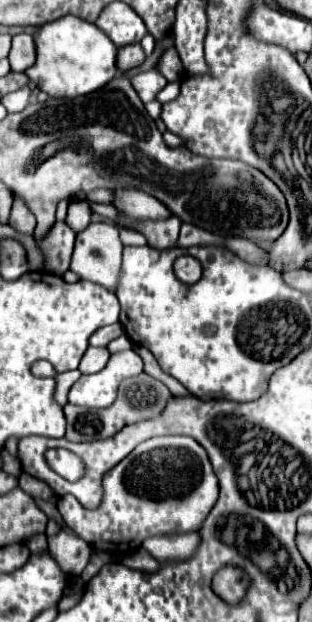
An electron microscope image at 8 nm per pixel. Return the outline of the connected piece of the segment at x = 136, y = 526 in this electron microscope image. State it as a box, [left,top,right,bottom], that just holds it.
[58,437,218,555]

